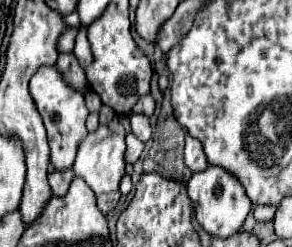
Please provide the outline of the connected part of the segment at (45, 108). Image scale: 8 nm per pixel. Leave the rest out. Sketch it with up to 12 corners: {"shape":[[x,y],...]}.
{"shape":[[42,65],[30,95],[44,119],[54,169],[72,167],[88,107]]}

